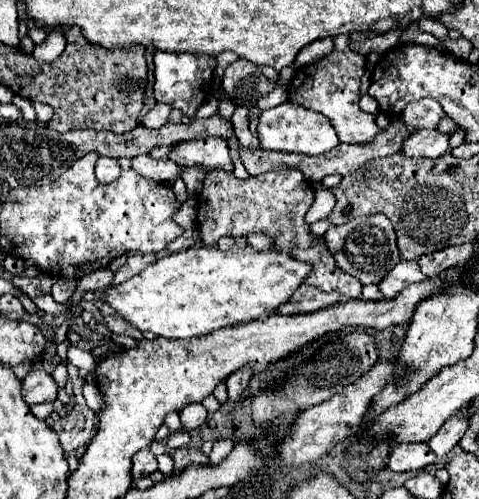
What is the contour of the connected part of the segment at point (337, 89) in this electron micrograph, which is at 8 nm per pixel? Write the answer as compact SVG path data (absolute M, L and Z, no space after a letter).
M349 34L333 37L335 46L330 55L296 71L296 75L290 83L290 89L288 89L290 101L328 117L342 143L366 145L366 143L374 141L376 135L380 133L380 127L376 125L376 115L362 111L358 105L358 101L362 97L360 95L360 79L362 79L364 69L366 69L366 57L352 51L347 42L334 40L339 38L349 38Z

